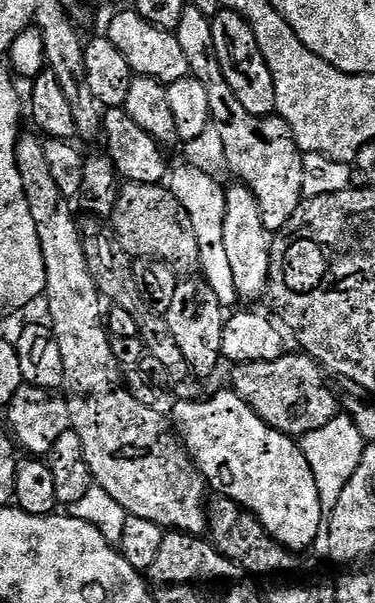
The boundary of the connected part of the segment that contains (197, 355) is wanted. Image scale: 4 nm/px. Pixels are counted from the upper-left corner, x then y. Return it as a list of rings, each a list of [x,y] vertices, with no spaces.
[[[182,278],[175,289],[171,309],[164,312],[163,317],[169,322],[171,337],[175,337],[179,349],[183,349],[187,365],[197,376],[206,377],[205,375],[211,374],[220,363],[223,363],[221,346],[227,311],[221,306],[219,297],[215,297],[215,289],[211,289],[211,285],[206,283],[204,278]]]

